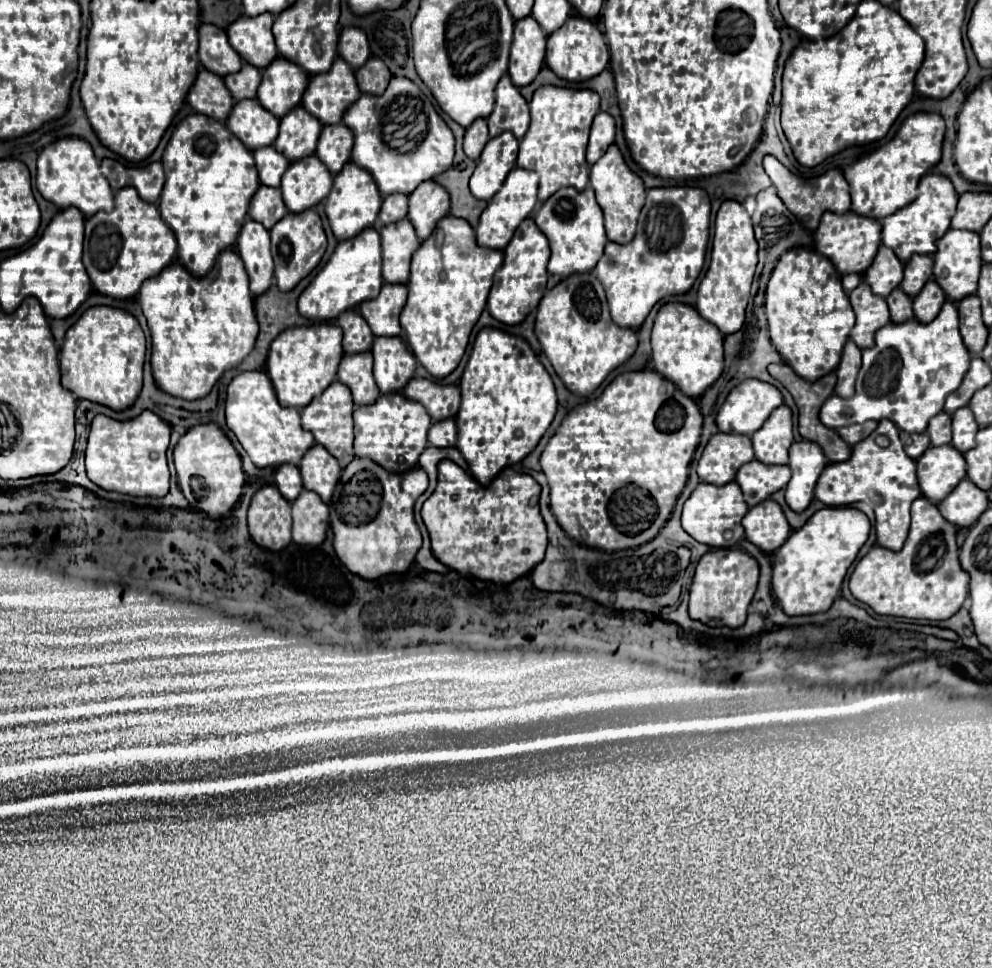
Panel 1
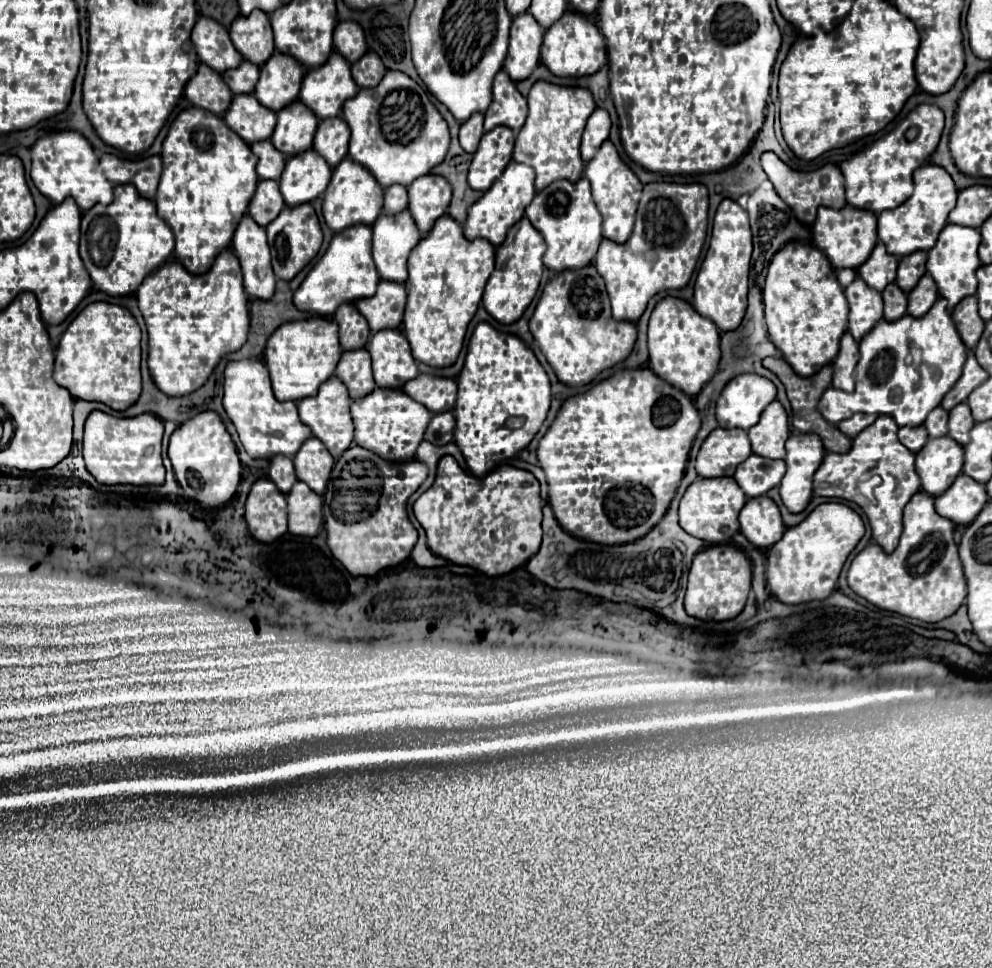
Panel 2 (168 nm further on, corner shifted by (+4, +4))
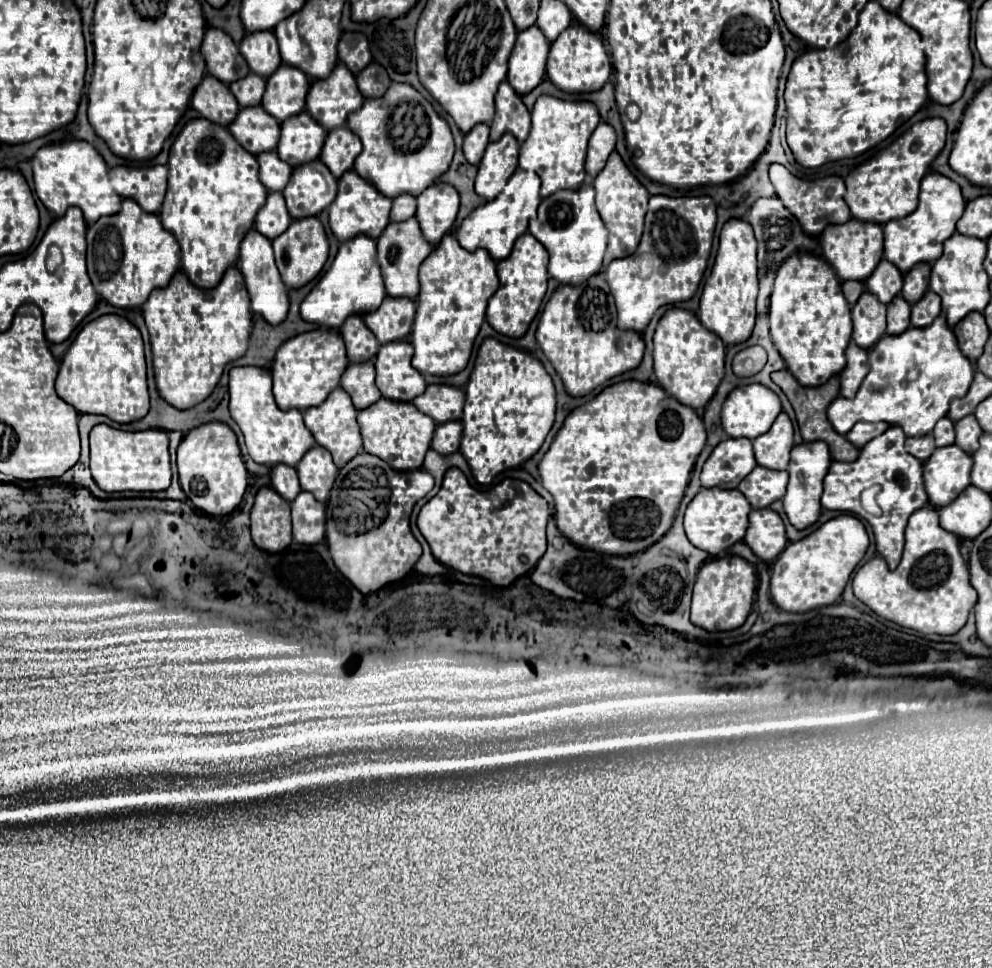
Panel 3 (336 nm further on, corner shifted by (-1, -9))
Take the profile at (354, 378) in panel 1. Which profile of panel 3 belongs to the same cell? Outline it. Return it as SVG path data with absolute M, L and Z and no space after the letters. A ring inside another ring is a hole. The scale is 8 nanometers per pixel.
M373 362L349 364L345 374L341 376L341 388L351 396L357 410L369 408L381 398L381 392L375 386Z

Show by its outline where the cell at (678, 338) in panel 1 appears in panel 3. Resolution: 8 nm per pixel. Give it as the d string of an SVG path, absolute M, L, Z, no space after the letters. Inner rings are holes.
M669 308L657 324L653 344L655 376L661 388L675 396L681 404L703 410L723 378L725 344L721 338L715 332L707 330L693 312L683 308Z

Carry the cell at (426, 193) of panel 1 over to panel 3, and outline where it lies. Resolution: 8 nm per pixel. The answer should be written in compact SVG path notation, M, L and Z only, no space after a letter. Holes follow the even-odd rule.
M437 182L417 196L417 214L415 218L425 232L429 244L439 244L441 238L451 232L455 216L459 210L459 194L451 184Z

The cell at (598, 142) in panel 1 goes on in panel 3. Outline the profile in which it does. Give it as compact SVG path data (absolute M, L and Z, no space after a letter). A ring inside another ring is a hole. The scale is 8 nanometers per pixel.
M601 122L589 140L585 172L595 178L603 170L603 166L605 166L605 162L613 150L615 150L615 130L611 124Z

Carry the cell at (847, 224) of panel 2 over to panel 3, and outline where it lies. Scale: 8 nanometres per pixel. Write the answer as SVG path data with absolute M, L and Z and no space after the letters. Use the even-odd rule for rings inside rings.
M851 218L845 224L829 224L821 234L821 248L827 262L835 268L841 280L867 280L883 256L883 228L875 222Z

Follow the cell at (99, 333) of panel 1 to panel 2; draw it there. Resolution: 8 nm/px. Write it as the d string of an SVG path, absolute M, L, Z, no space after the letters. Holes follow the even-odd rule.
M90 303L84 307L78 317L68 325L56 349L56 365L54 365L54 381L68 389L74 399L84 401L100 401L110 405L114 411L124 411L134 405L142 391L140 379L140 327L132 313L120 305L112 303Z

